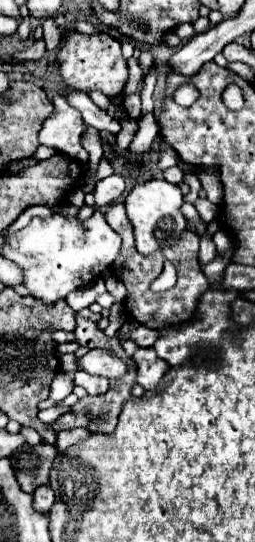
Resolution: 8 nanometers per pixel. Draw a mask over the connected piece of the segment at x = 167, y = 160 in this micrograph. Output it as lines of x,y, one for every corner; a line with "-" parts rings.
161,138
159,139
159,148
161,150
161,158
159,159
159,166
161,169
167,169
175,166
178,163
178,155
174,149
168,146

